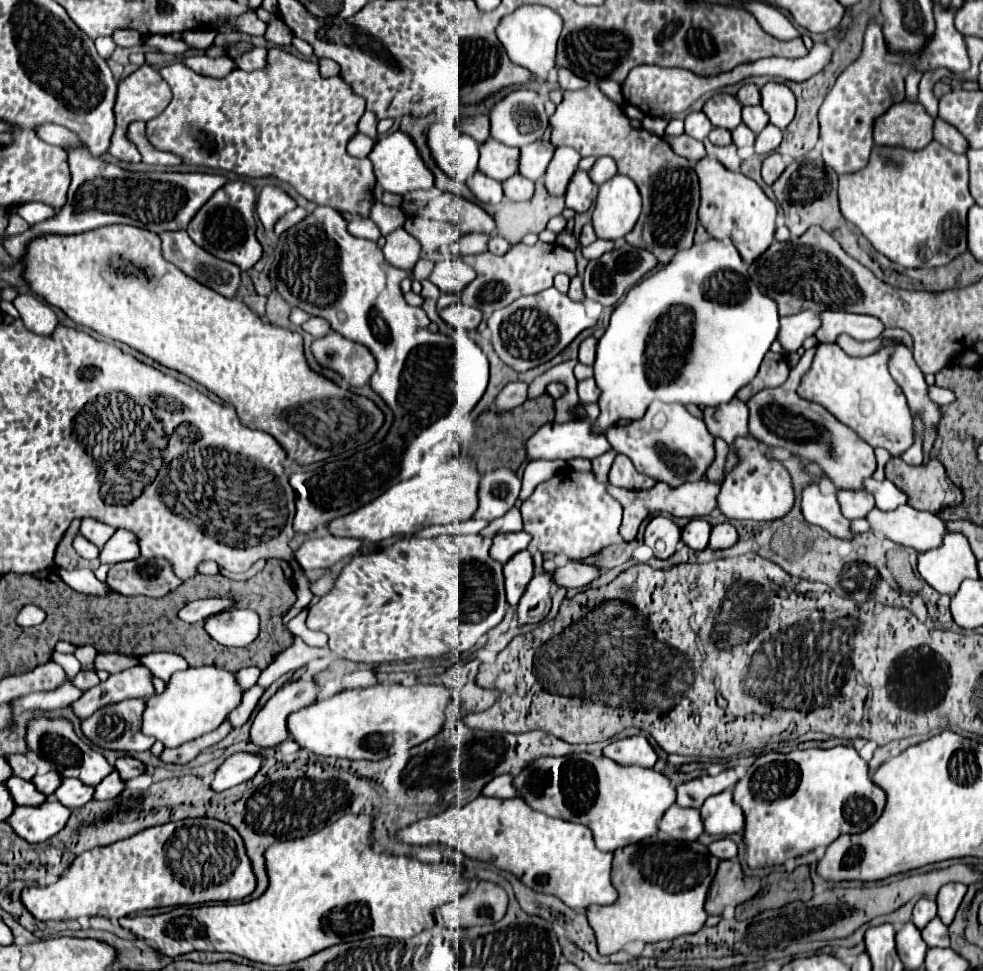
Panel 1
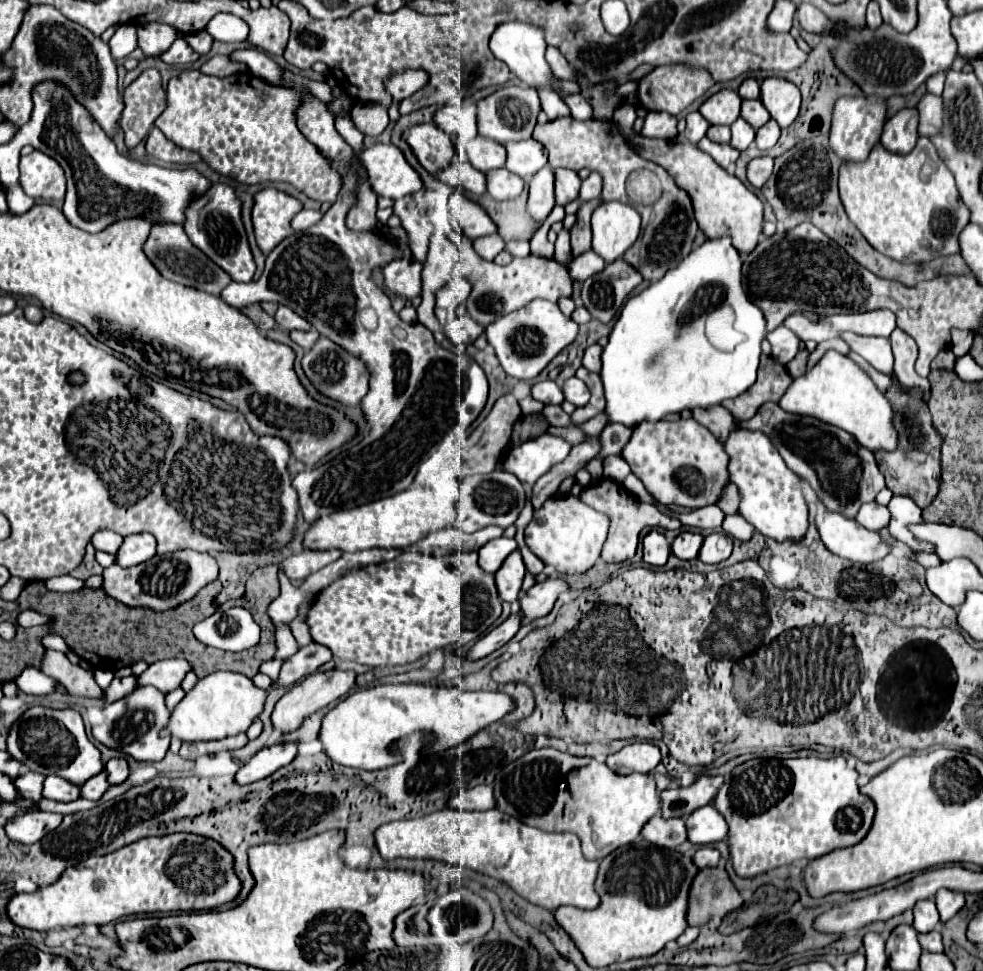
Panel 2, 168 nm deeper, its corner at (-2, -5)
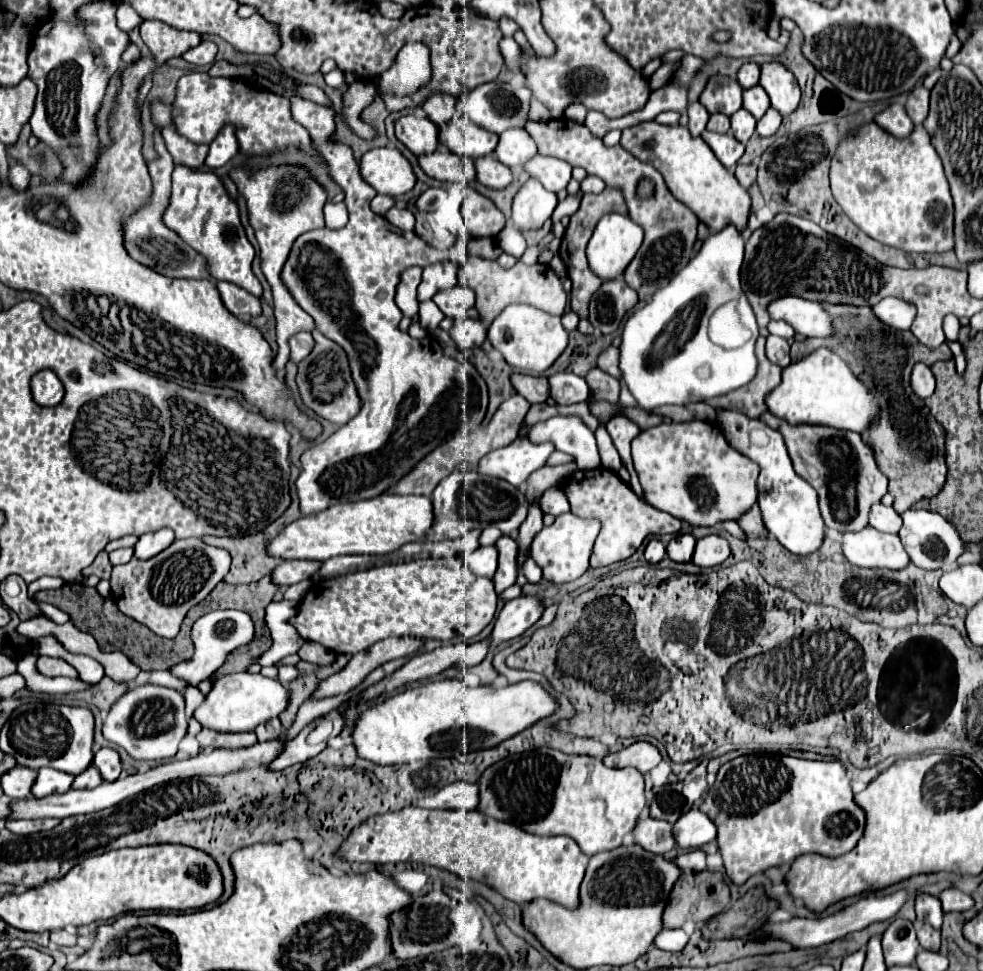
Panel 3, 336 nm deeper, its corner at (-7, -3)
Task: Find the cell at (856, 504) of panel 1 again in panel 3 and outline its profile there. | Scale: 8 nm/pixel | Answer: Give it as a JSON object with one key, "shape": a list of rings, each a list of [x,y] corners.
{"shape":[[[878,502],[870,510],[870,526],[880,530],[880,532],[896,534],[902,526],[902,518],[892,506],[884,506],[882,502]]]}

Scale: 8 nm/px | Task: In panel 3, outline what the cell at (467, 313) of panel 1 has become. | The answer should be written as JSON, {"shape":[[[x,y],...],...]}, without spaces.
{"shape":[[[458,320],[454,322],[450,336],[458,344],[460,350],[468,350],[474,346],[480,346],[486,340],[486,326],[480,320]]]}

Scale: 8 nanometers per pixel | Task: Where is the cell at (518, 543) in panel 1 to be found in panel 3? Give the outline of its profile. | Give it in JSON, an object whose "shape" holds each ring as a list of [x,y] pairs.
{"shape":[[[480,546],[472,556],[470,556],[470,570],[474,574],[492,578],[498,566],[498,550],[496,546]]]}

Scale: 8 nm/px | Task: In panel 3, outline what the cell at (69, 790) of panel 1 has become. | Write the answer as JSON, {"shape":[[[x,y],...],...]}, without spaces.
{"shape":[[[42,768],[38,772],[36,784],[32,786],[32,794],[36,798],[54,794],[54,792],[66,792],[68,788],[72,788],[72,774],[66,772],[58,772],[58,770],[50,770],[50,768]]]}

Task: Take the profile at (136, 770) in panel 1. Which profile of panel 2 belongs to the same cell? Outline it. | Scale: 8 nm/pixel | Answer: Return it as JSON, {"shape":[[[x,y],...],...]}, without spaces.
{"shape":[[[111,758],[105,762],[105,772],[107,772],[107,780],[109,784],[121,784],[127,780],[129,776],[129,766],[123,758]]]}

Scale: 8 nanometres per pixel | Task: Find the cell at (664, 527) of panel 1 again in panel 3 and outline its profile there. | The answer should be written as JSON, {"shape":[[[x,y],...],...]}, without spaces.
{"shape":[[[650,540],[648,546],[646,546],[646,552],[644,552],[644,558],[650,562],[650,564],[658,564],[662,558],[666,556],[666,546],[660,542],[660,540]]]}

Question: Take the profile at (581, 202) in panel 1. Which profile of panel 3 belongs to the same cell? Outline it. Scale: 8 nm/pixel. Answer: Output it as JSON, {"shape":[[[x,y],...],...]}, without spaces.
{"shape":[[[538,156],[538,158],[532,158],[524,170],[538,178],[546,190],[550,192],[560,192],[560,190],[566,190],[568,182],[572,180],[572,166],[568,166],[568,162],[564,160],[556,160],[556,158],[550,158],[550,156]]]}

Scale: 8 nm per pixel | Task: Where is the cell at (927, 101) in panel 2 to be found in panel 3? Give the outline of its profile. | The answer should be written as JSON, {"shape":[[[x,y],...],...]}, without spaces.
{"shape":[[[916,86],[906,100],[908,116],[912,118],[914,124],[922,124],[924,118],[928,116],[928,108],[930,108],[930,90],[926,90],[924,86]]]}

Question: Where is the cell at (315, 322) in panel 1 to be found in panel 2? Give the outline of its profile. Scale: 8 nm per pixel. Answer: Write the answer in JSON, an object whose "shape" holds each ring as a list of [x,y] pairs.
{"shape":[[[291,330],[289,332],[289,338],[295,342],[295,344],[299,344],[303,350],[311,350],[311,346],[317,342],[317,338],[319,338],[319,332],[315,332],[315,330],[309,330],[309,332],[299,332],[299,330]]]}

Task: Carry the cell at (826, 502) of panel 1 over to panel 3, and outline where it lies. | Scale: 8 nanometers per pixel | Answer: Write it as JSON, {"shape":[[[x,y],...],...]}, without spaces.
{"shape":[[[872,526],[858,532],[844,532],[842,552],[850,564],[862,568],[900,570],[910,562],[896,534],[884,534]]]}

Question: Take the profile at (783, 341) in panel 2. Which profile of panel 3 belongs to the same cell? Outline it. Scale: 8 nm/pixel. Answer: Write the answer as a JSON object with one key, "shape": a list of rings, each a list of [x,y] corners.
{"shape":[[[768,336],[766,356],[778,366],[788,366],[790,364],[790,344],[788,344],[788,340],[786,338],[776,338],[776,336]]]}

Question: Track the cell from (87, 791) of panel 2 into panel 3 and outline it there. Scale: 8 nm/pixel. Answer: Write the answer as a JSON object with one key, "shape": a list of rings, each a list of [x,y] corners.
{"shape":[[[88,766],[88,770],[84,770],[82,774],[78,774],[74,778],[74,784],[72,788],[96,788],[98,784],[102,784],[102,778],[100,778],[100,772],[96,770],[96,766]]]}

